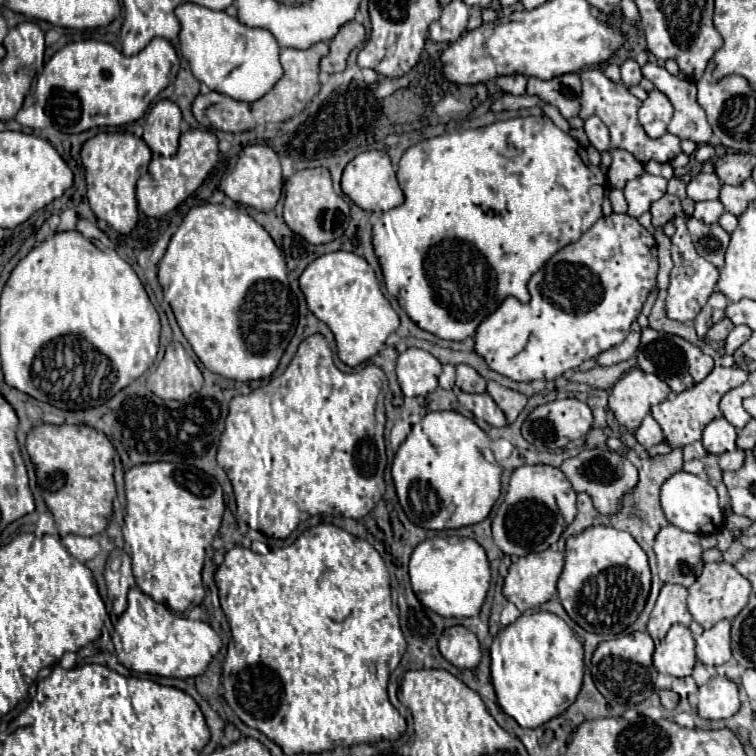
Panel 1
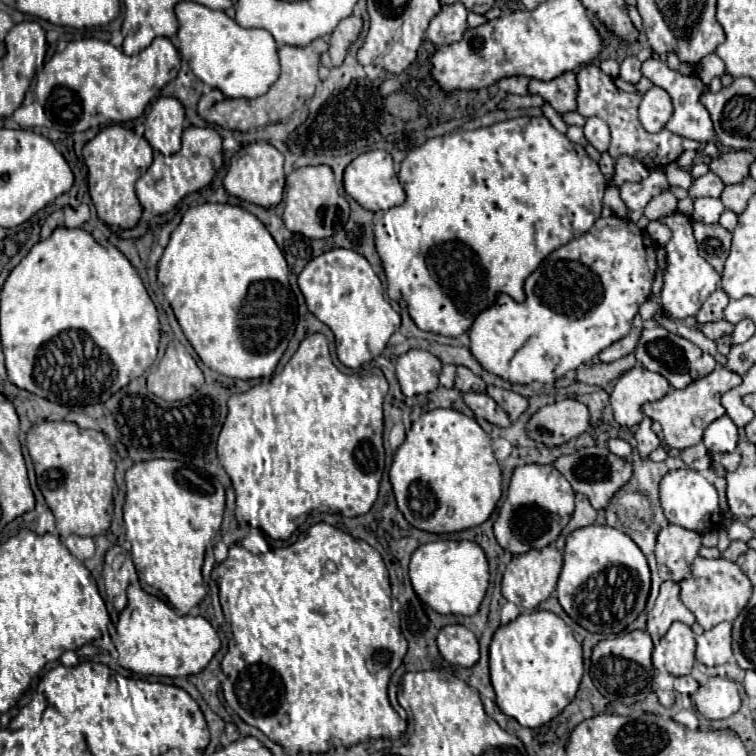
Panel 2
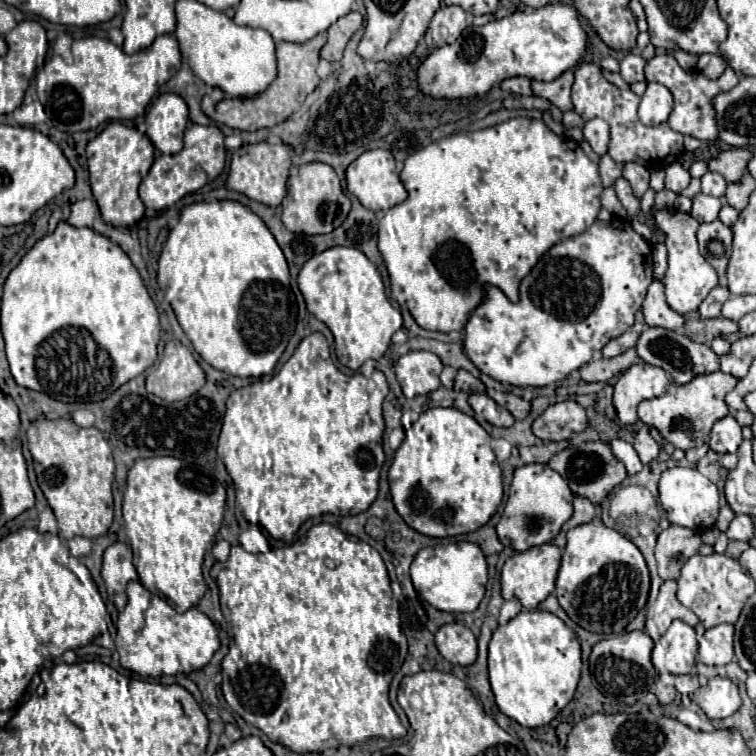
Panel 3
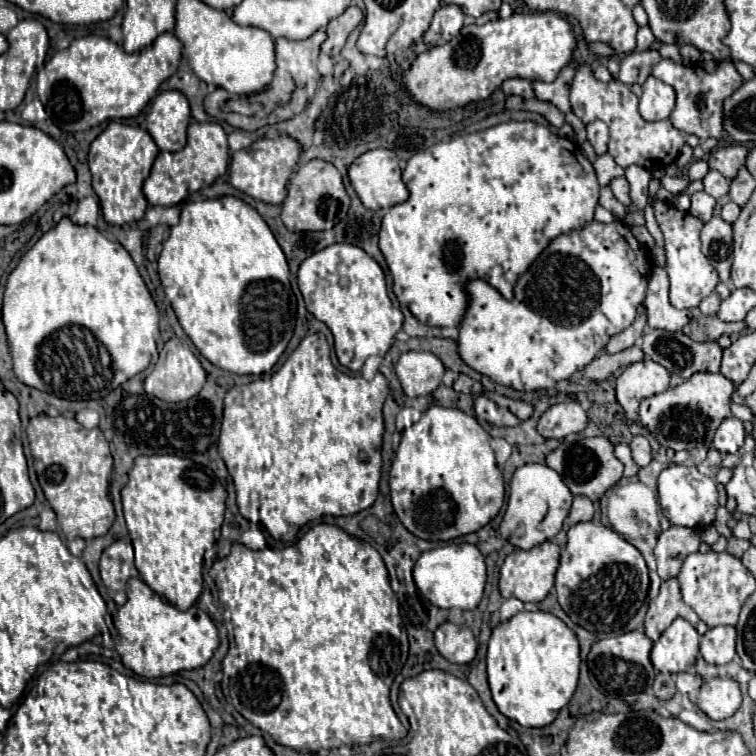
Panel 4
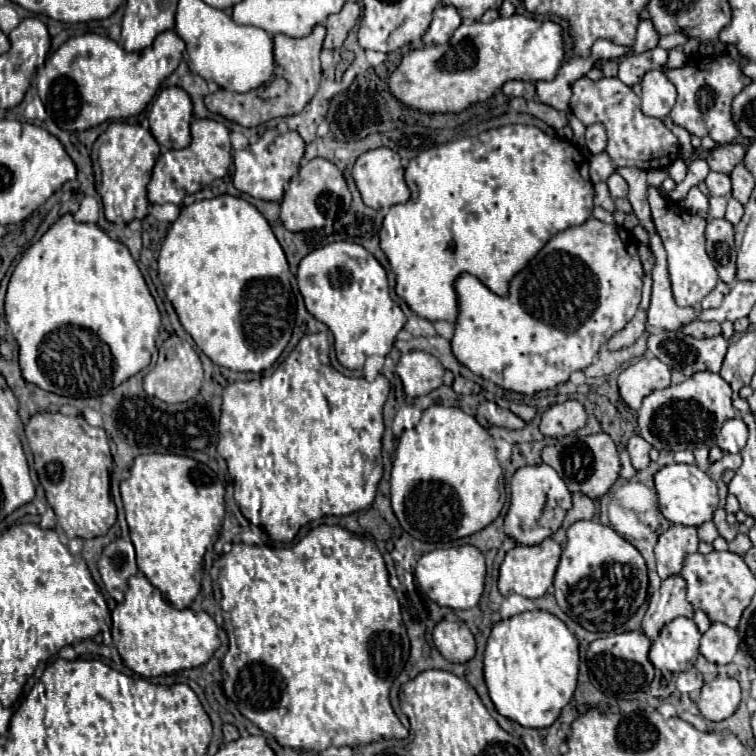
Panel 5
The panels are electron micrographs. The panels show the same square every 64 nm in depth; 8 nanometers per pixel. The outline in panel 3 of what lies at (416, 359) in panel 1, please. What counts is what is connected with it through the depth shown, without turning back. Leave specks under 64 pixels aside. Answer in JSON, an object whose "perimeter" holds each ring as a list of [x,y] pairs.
{"perimeter":[[[414,350],[400,356],[396,364],[396,378],[402,386],[404,396],[414,398],[420,394],[430,394],[440,386],[440,374],[444,364],[432,352]]]}

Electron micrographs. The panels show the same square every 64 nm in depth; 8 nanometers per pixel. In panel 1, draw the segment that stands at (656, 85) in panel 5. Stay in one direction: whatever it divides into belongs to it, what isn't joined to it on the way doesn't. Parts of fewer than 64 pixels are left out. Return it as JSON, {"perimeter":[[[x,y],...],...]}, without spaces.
{"perimeter":[[[658,90],[648,92],[648,98],[642,102],[642,106],[638,110],[638,120],[640,120],[642,128],[646,130],[646,134],[650,138],[662,136],[666,132],[670,118],[672,118],[670,100]]]}

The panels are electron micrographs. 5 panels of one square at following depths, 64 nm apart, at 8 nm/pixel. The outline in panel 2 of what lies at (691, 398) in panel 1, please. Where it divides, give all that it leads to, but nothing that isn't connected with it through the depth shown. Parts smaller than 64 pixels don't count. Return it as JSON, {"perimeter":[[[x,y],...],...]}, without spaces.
{"perimeter":[[[716,368],[714,372],[710,372],[708,376],[704,378],[698,378],[694,380],[692,384],[688,384],[686,388],[682,390],[676,390],[672,388],[662,400],[654,400],[654,402],[646,402],[642,406],[642,412],[644,416],[652,418],[654,422],[658,422],[662,426],[662,432],[664,432],[664,438],[666,442],[672,446],[672,448],[678,448],[678,450],[684,450],[684,448],[690,448],[694,444],[700,444],[702,442],[702,436],[706,432],[706,428],[718,420],[720,416],[724,416],[726,412],[722,410],[722,394],[728,392],[730,388],[738,386],[742,382],[742,376],[730,372],[730,370],[724,370],[724,368]]]}

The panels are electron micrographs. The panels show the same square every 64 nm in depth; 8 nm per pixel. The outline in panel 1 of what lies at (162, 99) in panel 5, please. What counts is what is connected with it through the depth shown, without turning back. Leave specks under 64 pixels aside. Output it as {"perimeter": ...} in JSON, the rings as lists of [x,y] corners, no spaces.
{"perimeter":[[[160,100],[150,108],[146,116],[142,138],[152,152],[172,156],[178,150],[180,124],[182,124],[182,112],[178,104],[172,100]]]}

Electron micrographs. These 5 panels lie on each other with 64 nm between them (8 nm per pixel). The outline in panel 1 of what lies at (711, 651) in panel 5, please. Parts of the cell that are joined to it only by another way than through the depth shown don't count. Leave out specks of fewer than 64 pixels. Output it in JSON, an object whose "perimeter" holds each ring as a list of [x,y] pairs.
{"perimeter":[[[722,620],[710,630],[696,636],[696,656],[706,666],[722,666],[732,660],[730,652],[730,622]]]}

